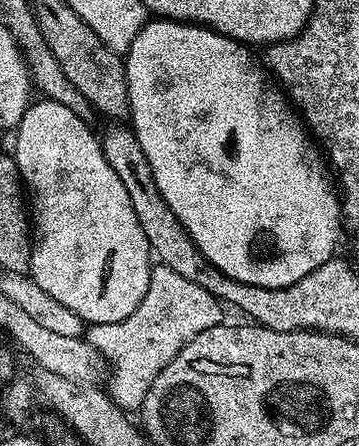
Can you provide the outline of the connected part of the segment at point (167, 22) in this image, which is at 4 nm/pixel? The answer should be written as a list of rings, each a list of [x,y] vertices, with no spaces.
[[[153,17],[144,23],[138,36],[134,36],[128,53],[123,55],[128,85],[128,118],[130,129],[136,133],[138,144],[146,154],[154,184],[162,200],[166,200],[170,212],[174,212],[182,228],[192,237],[192,243],[196,245],[200,255],[230,280],[254,284],[258,288],[286,288],[302,280],[302,276],[314,272],[314,268],[326,264],[337,253],[336,241],[340,238],[340,226],[342,227],[340,195],[333,171],[321,147],[290,105],[284,91],[270,77],[269,71],[261,65],[258,58],[256,63],[255,56],[248,50],[251,49],[246,48],[245,43],[235,42],[208,26],[197,26],[195,22],[175,22],[173,18]]]

